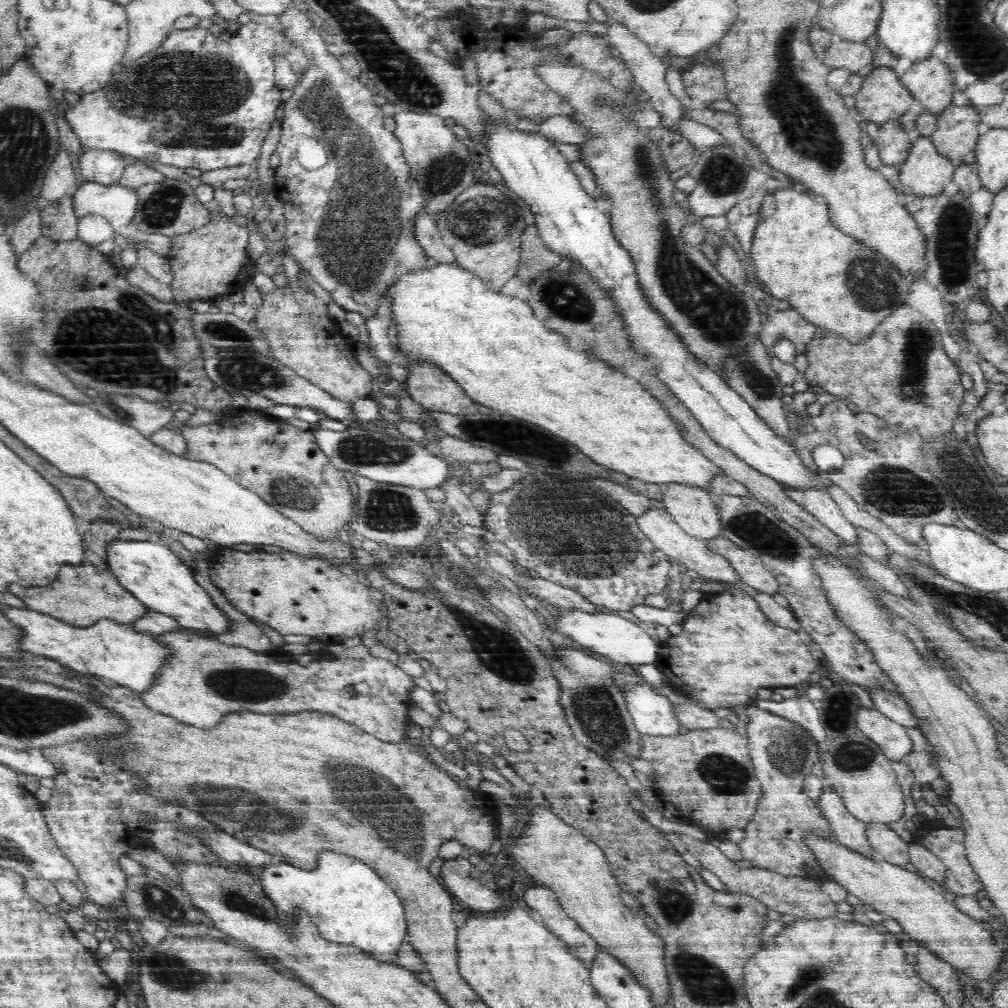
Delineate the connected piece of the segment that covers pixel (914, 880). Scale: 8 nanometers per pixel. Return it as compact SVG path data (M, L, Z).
M806 836L804 839L818 857L829 880L838 882L849 894L857 896L863 902L863 909L870 908L892 918L896 924L900 924L906 936L918 940L920 947L932 951L941 961L968 972L972 978L986 980L1004 960L1004 952L994 944L994 936L984 930L982 921L958 910L952 899L939 888L928 886L919 873L912 873L878 857L854 853L838 842L821 840L815 836Z

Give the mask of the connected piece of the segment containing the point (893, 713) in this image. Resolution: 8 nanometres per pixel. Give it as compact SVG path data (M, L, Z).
M868 690L866 694L874 702L875 709L880 711L890 720L896 721L905 728L914 728L919 725L919 720L910 712L907 702L898 694L892 692L881 692L881 690Z

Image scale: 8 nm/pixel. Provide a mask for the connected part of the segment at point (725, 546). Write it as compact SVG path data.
M714 538L706 541L716 554L721 554L731 562L739 573L739 578L756 591L774 596L779 589L778 581L772 576L764 563L748 551L736 546L732 541L724 538Z

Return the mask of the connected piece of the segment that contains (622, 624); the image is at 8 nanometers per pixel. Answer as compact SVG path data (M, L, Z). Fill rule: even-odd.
M562 612L558 618L558 628L572 640L580 642L580 646L600 652L616 662L628 665L655 664L656 652L661 644L652 639L640 626L616 616L616 614L600 614L600 612Z

